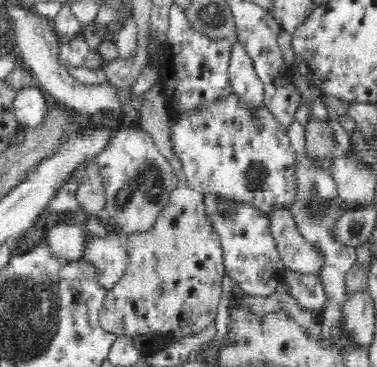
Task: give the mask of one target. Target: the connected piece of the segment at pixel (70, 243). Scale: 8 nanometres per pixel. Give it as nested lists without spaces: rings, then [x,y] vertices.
[[[54,225],[46,233],[49,245],[58,255],[64,257],[82,257],[83,253],[83,228],[77,225]]]

